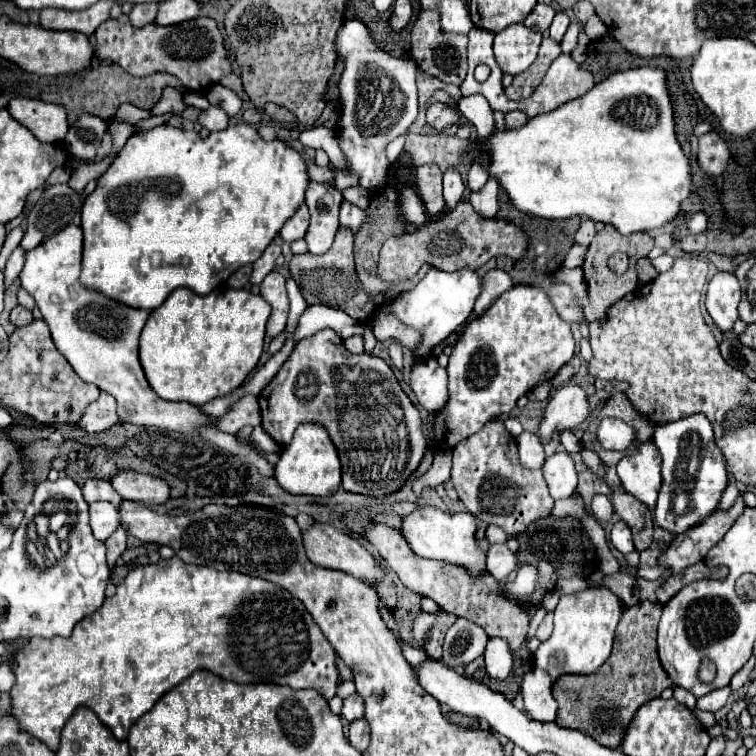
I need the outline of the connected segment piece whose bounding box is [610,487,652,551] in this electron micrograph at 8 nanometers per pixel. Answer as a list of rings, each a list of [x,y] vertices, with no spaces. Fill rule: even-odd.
[[[624,487],[612,489],[610,499],[616,515],[630,527],[636,551],[648,549],[652,545],[652,511],[644,503],[638,503],[634,495],[626,493]]]

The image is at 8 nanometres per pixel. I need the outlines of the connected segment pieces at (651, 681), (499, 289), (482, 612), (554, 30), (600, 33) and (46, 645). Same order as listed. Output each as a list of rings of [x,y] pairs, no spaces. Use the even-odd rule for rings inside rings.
[[[644,601],[622,613],[616,629],[614,649],[606,663],[594,675],[560,675],[554,687],[554,699],[558,701],[560,727],[570,727],[588,733],[598,743],[618,749],[634,711],[648,699],[654,699],[662,689],[672,687],[670,677],[660,665],[656,653],[656,629],[660,621],[662,605]]]
[[[492,269],[486,273],[484,277],[484,289],[482,289],[482,295],[478,297],[476,305],[474,305],[474,315],[480,317],[504,291],[508,291],[512,287],[512,279],[510,275],[506,275],[506,271],[500,271],[500,269]]]
[[[370,525],[362,535],[380,551],[384,561],[396,571],[396,575],[408,589],[420,593],[422,597],[434,599],[438,607],[442,607],[448,613],[454,613],[456,617],[466,617],[478,623],[488,633],[488,637],[506,639],[512,651],[516,651],[524,643],[528,631],[528,617],[520,609],[518,601],[504,597],[500,583],[492,575],[484,575],[482,579],[470,577],[464,569],[456,565],[414,555],[414,551],[410,551],[410,545],[402,537],[402,533],[386,525]]]
[[[558,11],[556,17],[554,17],[554,21],[552,21],[552,25],[550,25],[550,29],[548,29],[548,35],[554,41],[562,41],[562,37],[564,37],[564,33],[568,29],[568,23],[570,23],[570,19],[568,19],[566,11]]]
[[[592,15],[592,17],[588,19],[588,23],[582,27],[582,31],[588,35],[590,41],[596,41],[596,39],[602,39],[608,29],[606,29],[606,25],[598,19],[598,15]]]
[[[172,557],[172,559],[162,559],[154,565],[138,565],[134,567],[122,585],[116,587],[118,593],[114,593],[112,597],[104,599],[104,605],[94,611],[94,615],[88,615],[86,619],[82,619],[70,637],[52,637],[52,639],[42,639],[42,637],[34,637],[30,639],[24,647],[20,647],[14,655],[12,655],[12,673],[16,677],[14,687],[10,689],[10,701],[12,701],[12,709],[10,715],[18,721],[18,727],[30,735],[34,735],[36,739],[44,741],[52,751],[58,751],[60,745],[60,731],[64,729],[66,721],[72,717],[72,713],[78,707],[88,707],[92,709],[98,719],[102,719],[102,723],[114,733],[116,739],[124,741],[128,735],[128,729],[132,727],[132,723],[136,719],[140,719],[144,713],[148,713],[154,703],[172,687],[176,687],[180,681],[184,681],[188,675],[192,675],[196,669],[206,669],[222,679],[230,679],[234,683],[278,683],[278,685],[290,685],[292,689],[316,689],[322,697],[332,699],[336,695],[336,685],[338,685],[338,669],[334,663],[334,649],[332,645],[326,641],[326,637],[322,635],[320,627],[314,623],[314,619],[310,617],[310,613],[306,611],[306,607],[302,607],[302,601],[298,601],[294,595],[290,595],[290,591],[282,589],[278,591],[278,587],[274,583],[266,583],[264,579],[258,577],[250,577],[250,575],[242,575],[242,573],[234,573],[234,571],[214,571],[210,567],[198,567],[198,565],[186,565],[182,559]]]

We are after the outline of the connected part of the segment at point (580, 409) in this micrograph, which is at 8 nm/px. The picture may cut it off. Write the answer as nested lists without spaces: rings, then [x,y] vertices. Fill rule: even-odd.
[[[568,381],[566,385],[554,389],[554,393],[550,395],[544,421],[540,425],[540,437],[550,439],[552,433],[574,429],[588,417],[590,417],[588,391],[580,383]]]

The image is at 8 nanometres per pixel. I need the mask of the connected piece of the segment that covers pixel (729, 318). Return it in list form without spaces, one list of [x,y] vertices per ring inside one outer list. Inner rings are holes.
[[[716,273],[708,283],[704,305],[722,333],[732,331],[732,325],[738,319],[740,295],[742,289],[734,273]]]

